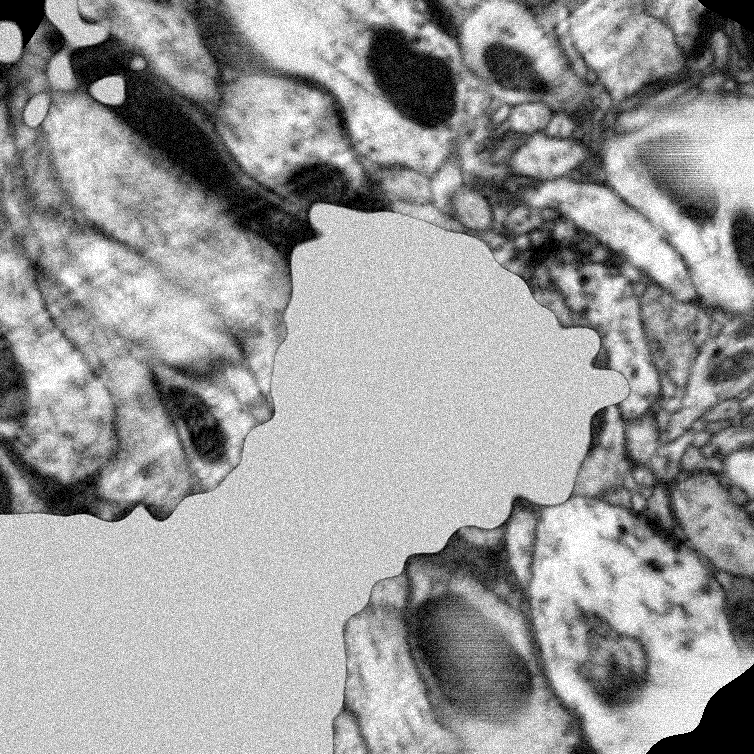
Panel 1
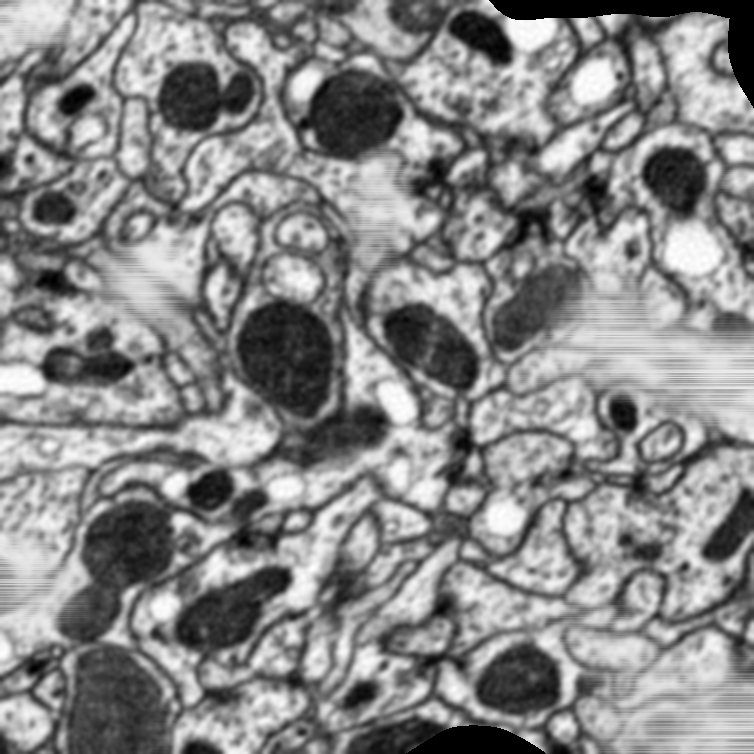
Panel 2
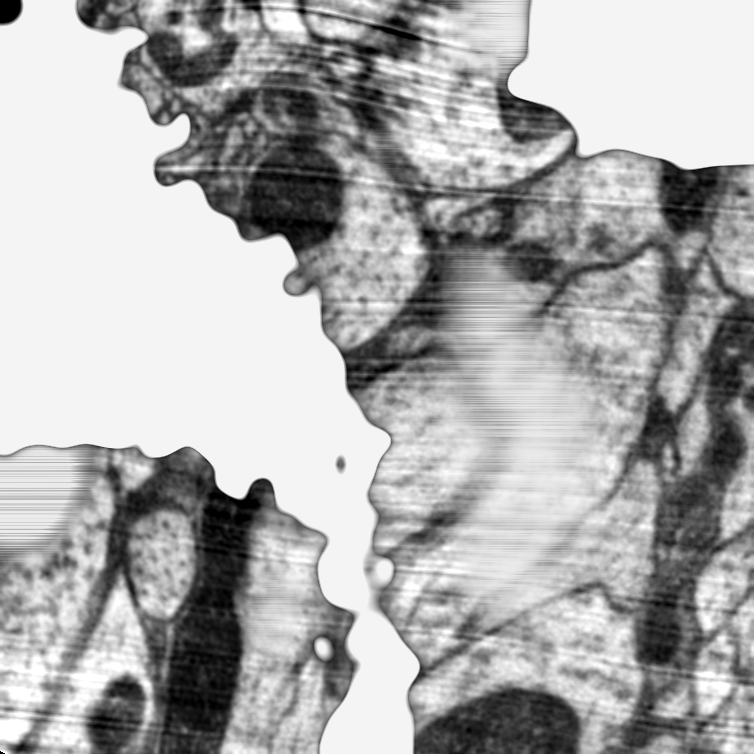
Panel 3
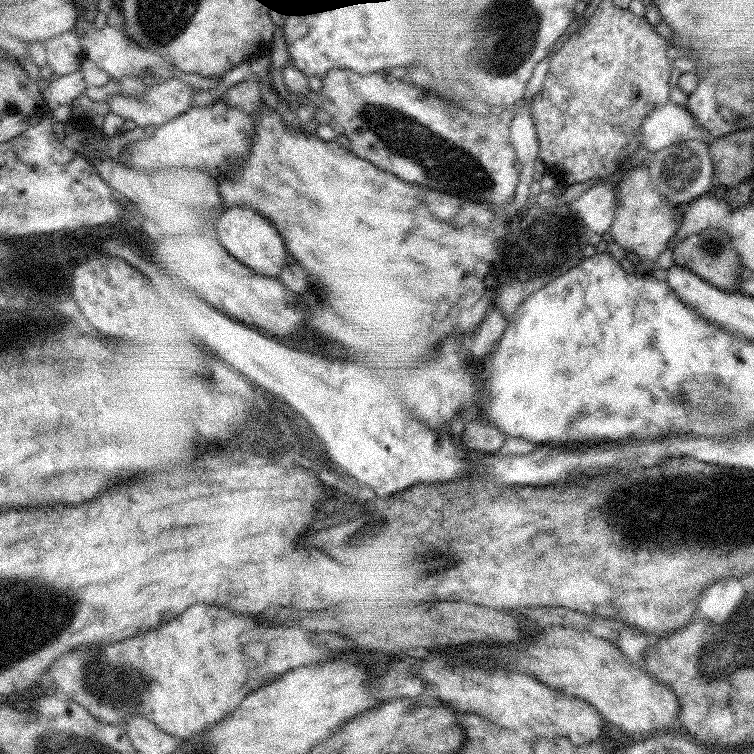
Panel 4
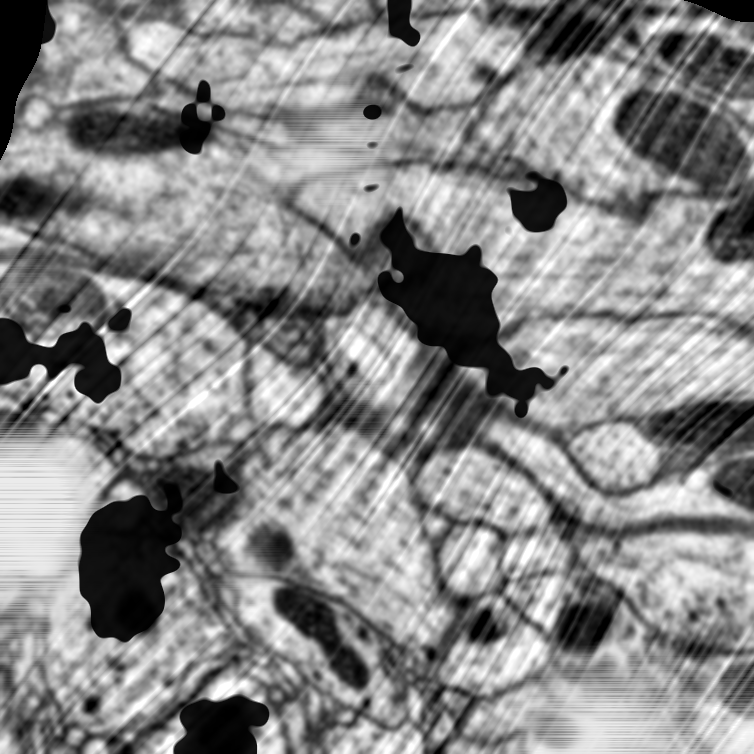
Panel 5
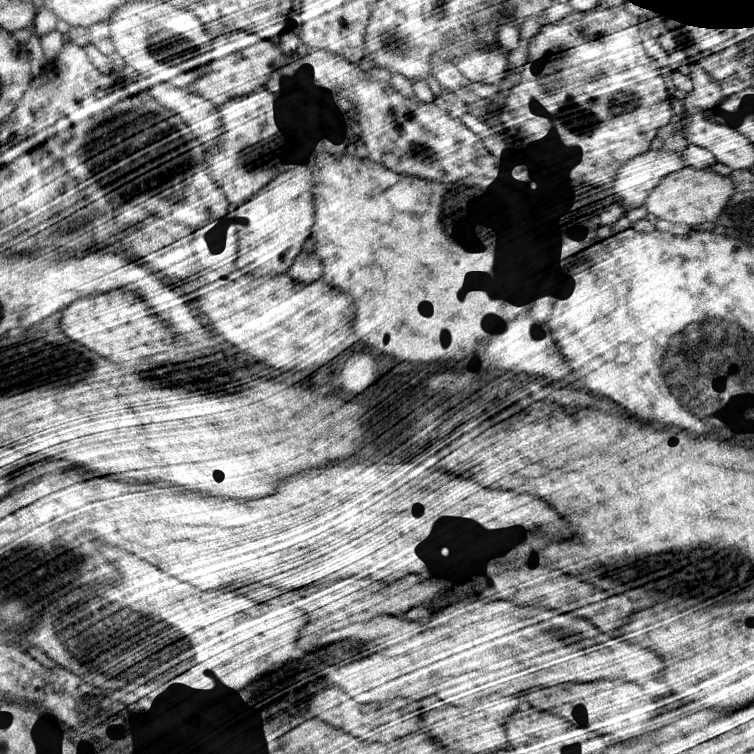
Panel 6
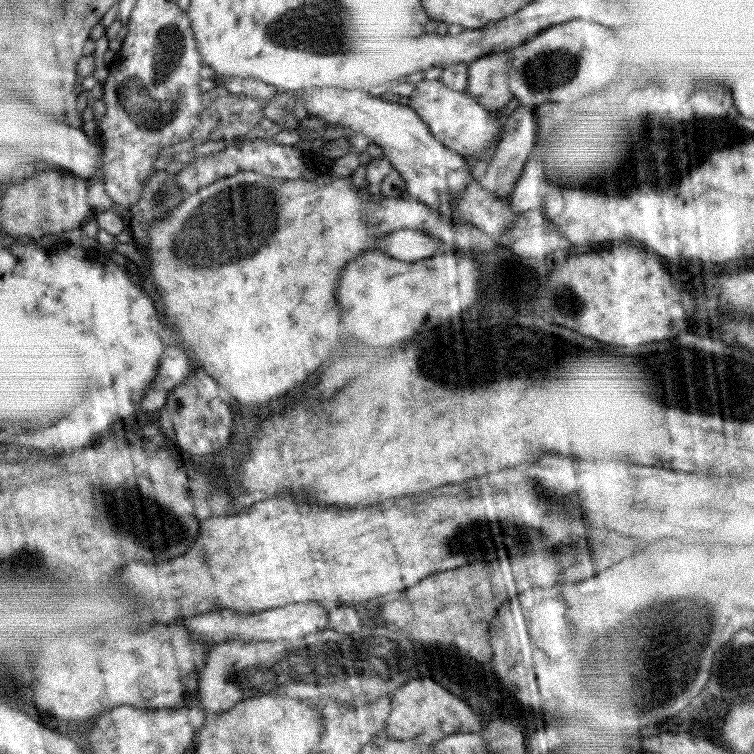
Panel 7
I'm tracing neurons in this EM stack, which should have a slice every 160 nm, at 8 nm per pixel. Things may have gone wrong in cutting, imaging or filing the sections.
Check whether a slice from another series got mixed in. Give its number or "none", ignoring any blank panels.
2

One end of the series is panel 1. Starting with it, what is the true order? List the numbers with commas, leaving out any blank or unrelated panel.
1, 7, 3, 6, 5, 4

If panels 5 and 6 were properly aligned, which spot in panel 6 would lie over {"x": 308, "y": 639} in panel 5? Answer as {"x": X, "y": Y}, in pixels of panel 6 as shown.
{"x": 416, "y": 127}

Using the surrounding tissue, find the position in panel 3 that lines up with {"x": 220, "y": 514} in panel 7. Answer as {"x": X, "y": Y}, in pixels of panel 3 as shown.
{"x": 561, "y": 272}

